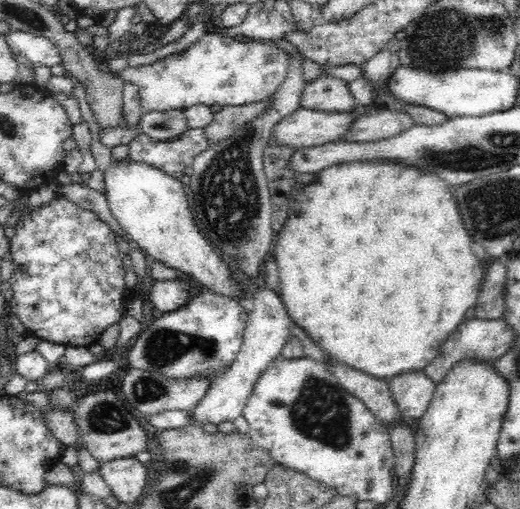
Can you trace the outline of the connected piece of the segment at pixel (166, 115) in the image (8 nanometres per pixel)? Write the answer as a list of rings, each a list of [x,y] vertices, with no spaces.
[[[184,110],[152,111],[140,117],[142,134],[150,139],[168,142],[188,130]]]

